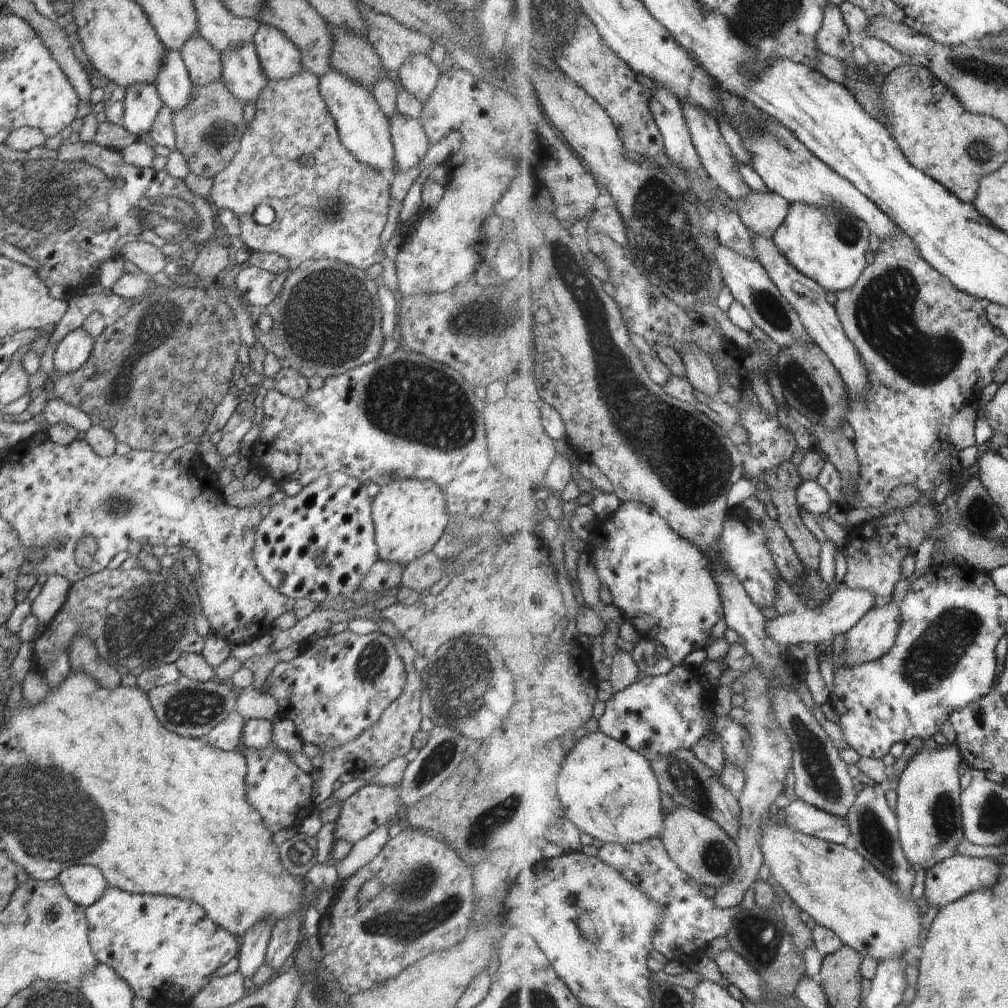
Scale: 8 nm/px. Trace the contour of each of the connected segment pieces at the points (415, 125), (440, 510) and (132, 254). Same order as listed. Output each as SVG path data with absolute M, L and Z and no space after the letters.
M396 112L396 116L387 119L394 145L395 162L400 171L404 173L424 160L426 152L432 145L419 120L404 116L400 112Z
M402 478L382 486L373 498L371 515L379 560L398 562L403 568L428 554L452 524L444 494L432 480Z
M144 241L124 244L118 254L124 261L130 260L132 264L140 268L142 273L147 273L150 276L163 272L168 262L166 256L157 246Z

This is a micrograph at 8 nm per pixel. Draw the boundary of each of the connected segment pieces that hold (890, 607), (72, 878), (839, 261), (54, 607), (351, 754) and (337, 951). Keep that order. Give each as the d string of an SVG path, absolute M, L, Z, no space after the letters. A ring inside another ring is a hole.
M894 600L874 607L850 631L845 644L845 663L852 666L880 660L897 643L903 623L901 605Z
M90 865L68 866L60 872L58 879L66 898L83 907L100 900L100 896L109 887L102 872Z
M798 202L793 203L790 216L778 229L775 241L802 274L816 280L827 291L839 294L854 288L869 266L866 256L869 256L872 233L869 224L852 214L850 208L816 208Z
M58 574L48 576L47 581L42 586L41 592L31 604L31 614L34 614L39 624L48 624L68 596L71 582Z
M397 636L393 639L393 643L396 645L398 656L404 663L404 670L406 671L406 684L402 690L402 694L390 703L390 706L380 714L378 722L374 724L368 730L364 730L358 738L350 740L348 744L344 746L338 746L334 750L321 751L322 766L320 771L322 772L322 778L314 781L312 786L312 802L317 807L320 802L324 802L329 795L332 784L338 780L338 777L343 772L349 772L353 774L363 773L364 768L378 768L381 769L386 766L391 760L398 757L405 757L413 748L414 734L420 730L420 722L422 722L421 712L421 696L422 696L422 682L421 672L414 668L414 659L418 656L412 645L404 638Z
M404 828L398 836L395 838L389 838L388 842L384 844L384 848L378 853L378 856L368 862L356 871L356 874L352 874L346 884L342 886L340 882L335 884L335 891L331 898L331 901L323 914L320 916L320 921L318 924L318 933L320 946L322 949L323 964L328 968L328 972L336 978L336 982L340 984L340 988L350 996L356 996L360 992L366 992L366 990L374 990L376 986L384 984L386 980L390 978L396 978L399 972L402 972L404 968L414 964L417 960L424 958L426 954L432 954L432 952L442 952L442 950L450 950L454 948L456 944L460 944L464 940L464 936L468 934L468 926L470 926L470 916L472 916L472 906L474 906L474 896L472 896L472 878L473 874L470 872L470 868L466 866L466 863L455 853L453 847L444 842L438 842L435 838L432 837L432 834L426 833L423 830L410 828ZM368 880L380 880L384 884L382 892L374 898L374 900L358 900L358 894L362 890L362 886L368 882Z

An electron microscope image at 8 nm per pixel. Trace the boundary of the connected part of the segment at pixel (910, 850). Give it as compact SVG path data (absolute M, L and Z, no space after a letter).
M958 744L942 746L934 750L922 749L914 755L895 785L899 800L897 814L900 820L902 844L910 862L921 864L927 870L958 853L960 844L967 838L965 831L965 812L962 798L962 771L960 763L964 761Z

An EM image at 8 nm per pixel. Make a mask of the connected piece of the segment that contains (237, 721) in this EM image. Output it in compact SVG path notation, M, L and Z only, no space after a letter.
M232 711L206 734L205 741L223 751L236 751L242 745L241 736L245 725L240 712Z

